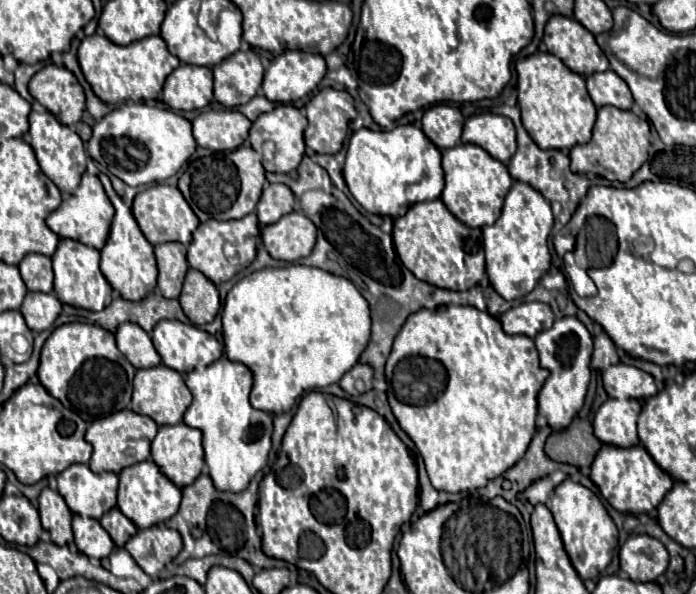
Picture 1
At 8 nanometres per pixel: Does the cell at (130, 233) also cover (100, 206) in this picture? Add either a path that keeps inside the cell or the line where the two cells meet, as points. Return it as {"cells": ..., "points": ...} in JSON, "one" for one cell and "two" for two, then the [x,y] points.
{"cells":"two","points":[[98,176],[115,211],[106,244],[100,250]]}

